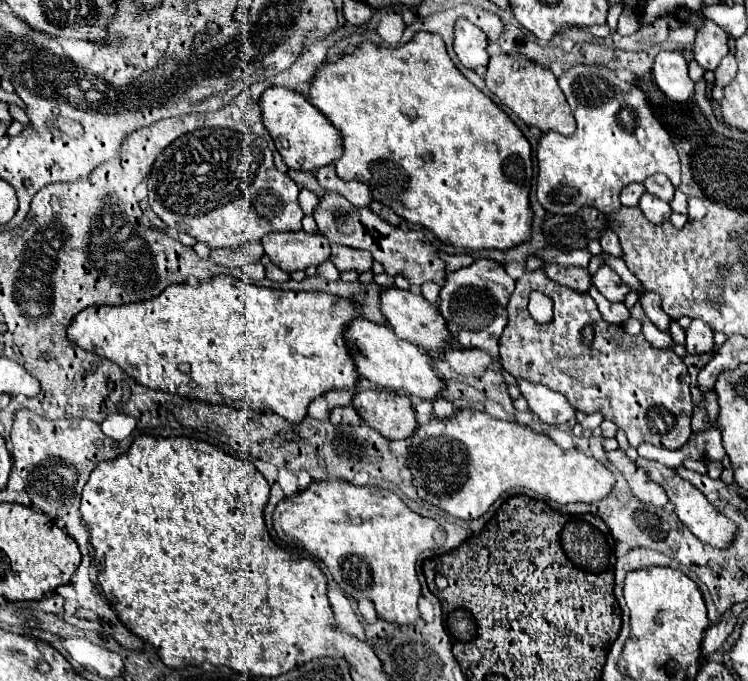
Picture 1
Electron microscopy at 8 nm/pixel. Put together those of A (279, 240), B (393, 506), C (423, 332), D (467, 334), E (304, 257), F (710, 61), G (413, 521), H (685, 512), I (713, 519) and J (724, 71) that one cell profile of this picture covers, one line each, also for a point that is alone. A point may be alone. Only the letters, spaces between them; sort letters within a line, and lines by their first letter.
A E
B G
C
D
F
H I
J

